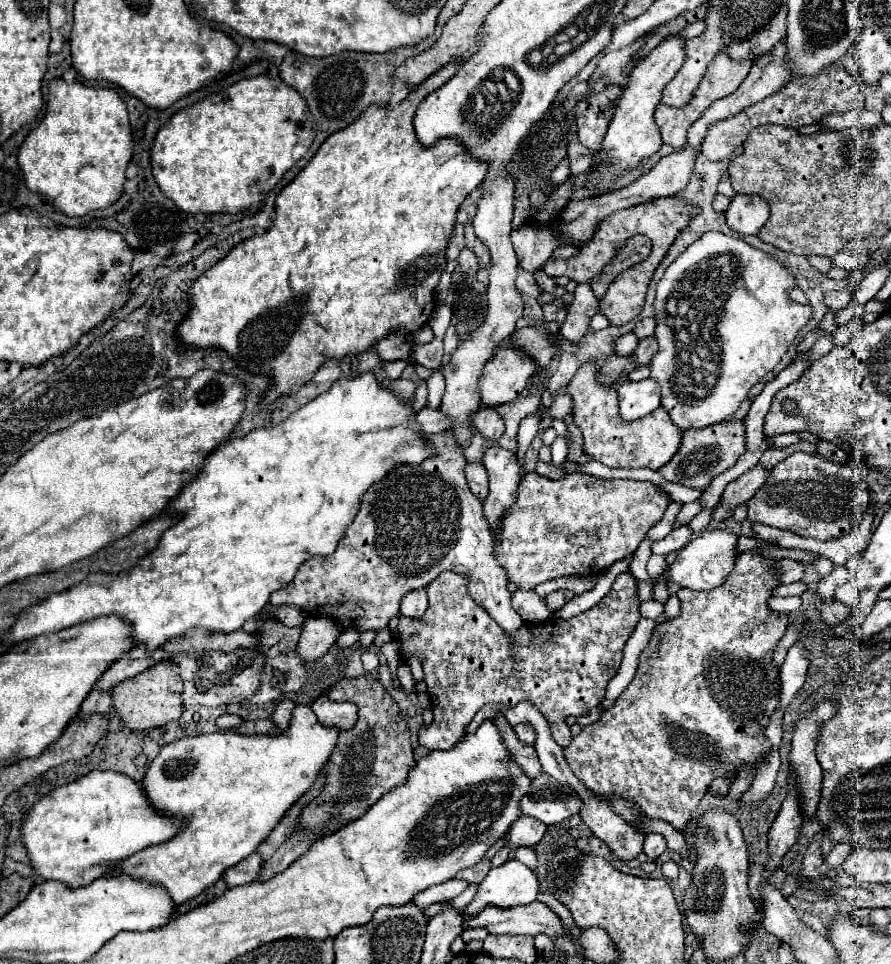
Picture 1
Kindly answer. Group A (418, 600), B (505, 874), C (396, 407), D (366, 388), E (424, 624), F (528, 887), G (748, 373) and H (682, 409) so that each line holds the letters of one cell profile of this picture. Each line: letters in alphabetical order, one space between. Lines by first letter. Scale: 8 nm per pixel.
A
B F
C D
E
G H

